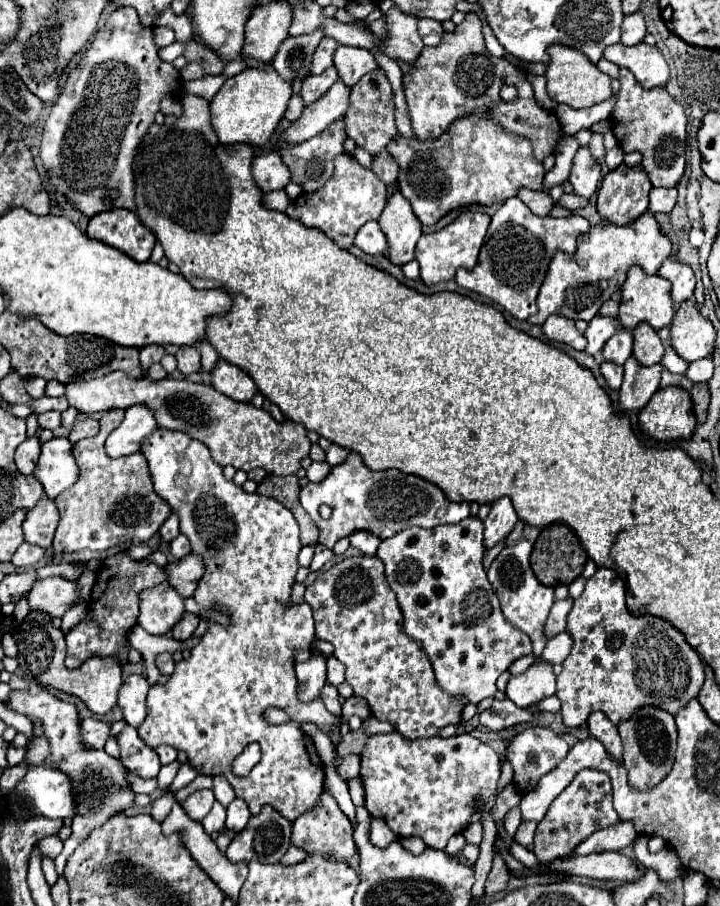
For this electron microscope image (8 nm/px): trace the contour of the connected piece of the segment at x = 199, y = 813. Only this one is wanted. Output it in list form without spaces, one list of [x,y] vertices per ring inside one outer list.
[[[204,789],[204,791],[192,793],[192,795],[182,803],[182,807],[184,807],[184,811],[190,815],[190,819],[202,821],[202,819],[208,815],[208,811],[212,809],[212,803],[214,803],[214,801],[216,801],[216,799],[214,799],[214,793],[208,791],[208,789]]]

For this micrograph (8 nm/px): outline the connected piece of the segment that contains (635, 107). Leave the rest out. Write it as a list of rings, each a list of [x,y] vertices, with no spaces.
[[[620,69],[620,91],[612,109],[612,131],[624,153],[638,151],[654,187],[676,187],[686,167],[686,111],[664,89],[644,89],[628,69]]]

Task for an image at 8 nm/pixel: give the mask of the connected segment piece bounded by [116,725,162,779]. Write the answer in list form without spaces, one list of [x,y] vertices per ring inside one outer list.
[[[126,725],[116,737],[120,745],[120,761],[124,767],[144,779],[154,779],[160,771],[160,759],[152,747],[148,747],[132,725]]]

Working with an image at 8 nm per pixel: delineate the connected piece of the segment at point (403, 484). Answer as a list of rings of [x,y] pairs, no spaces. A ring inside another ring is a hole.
[[[354,451],[346,457],[342,465],[332,467],[324,481],[308,483],[306,487],[302,487],[300,503],[320,529],[318,541],[328,549],[332,549],[338,539],[348,537],[358,529],[364,529],[380,539],[388,539],[406,527],[418,525],[432,529],[444,523],[460,523],[470,515],[468,503],[448,501],[436,485],[416,475],[406,475],[398,469],[372,471],[362,463],[362,457]],[[322,503],[326,503],[332,509],[330,519],[322,519],[318,513],[318,507]]]

